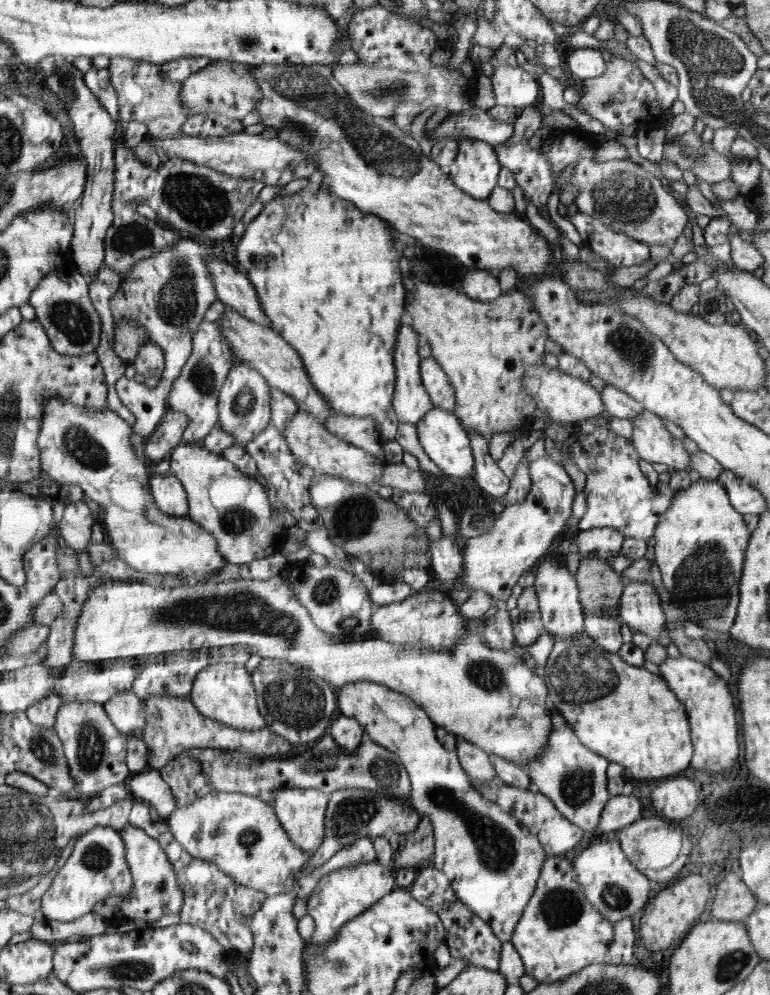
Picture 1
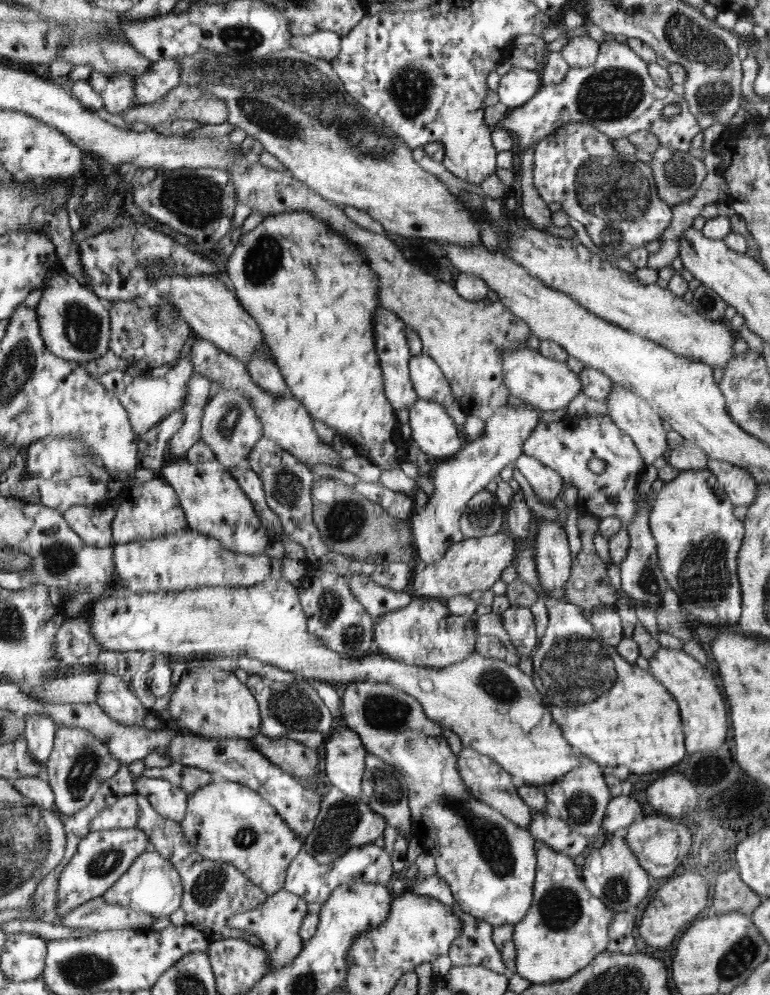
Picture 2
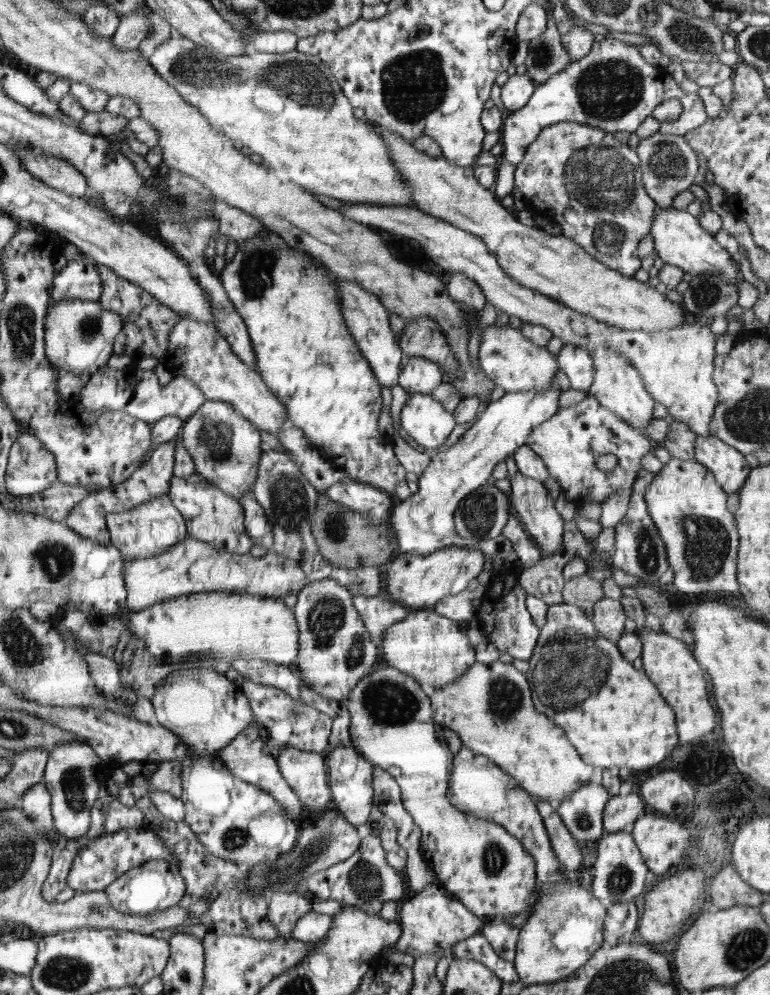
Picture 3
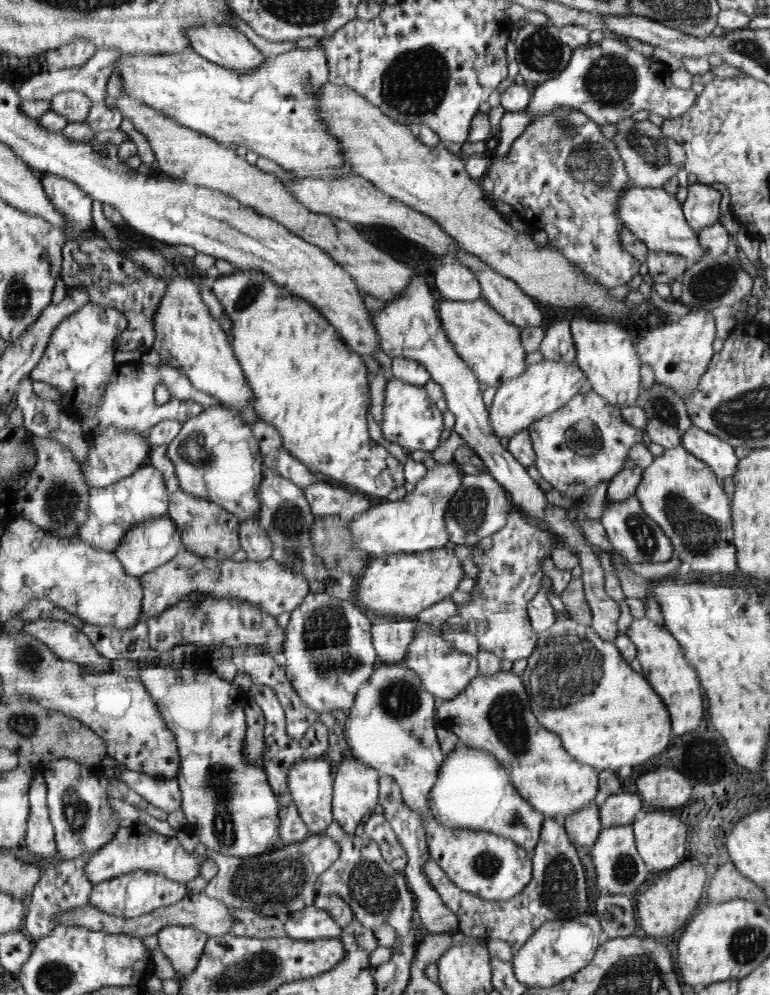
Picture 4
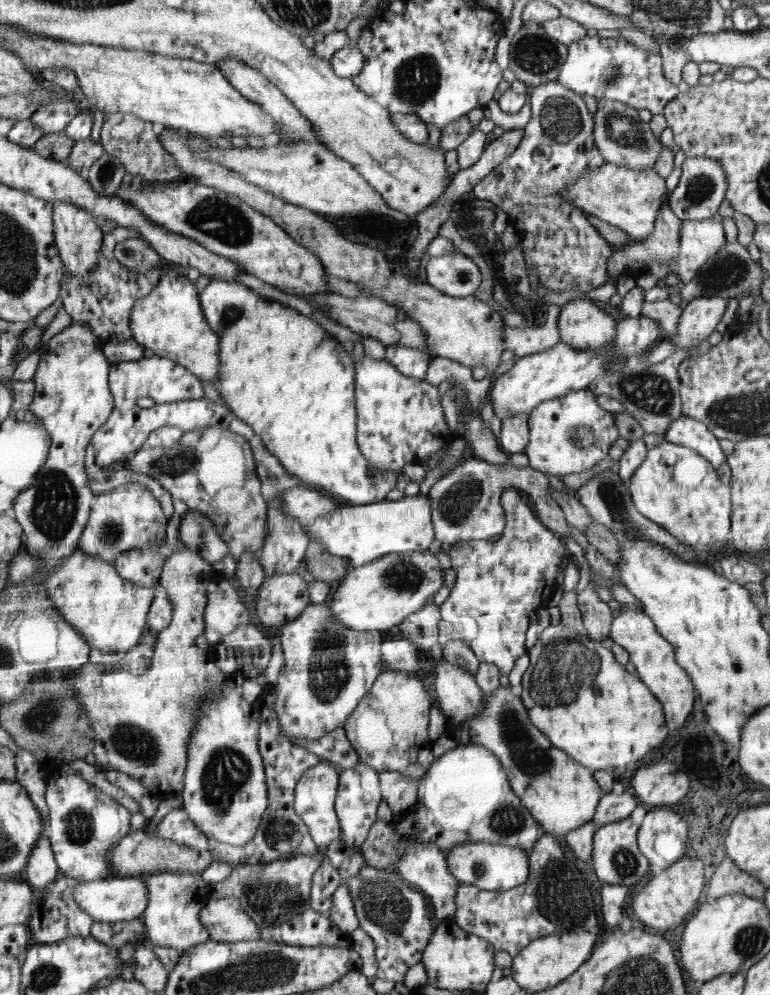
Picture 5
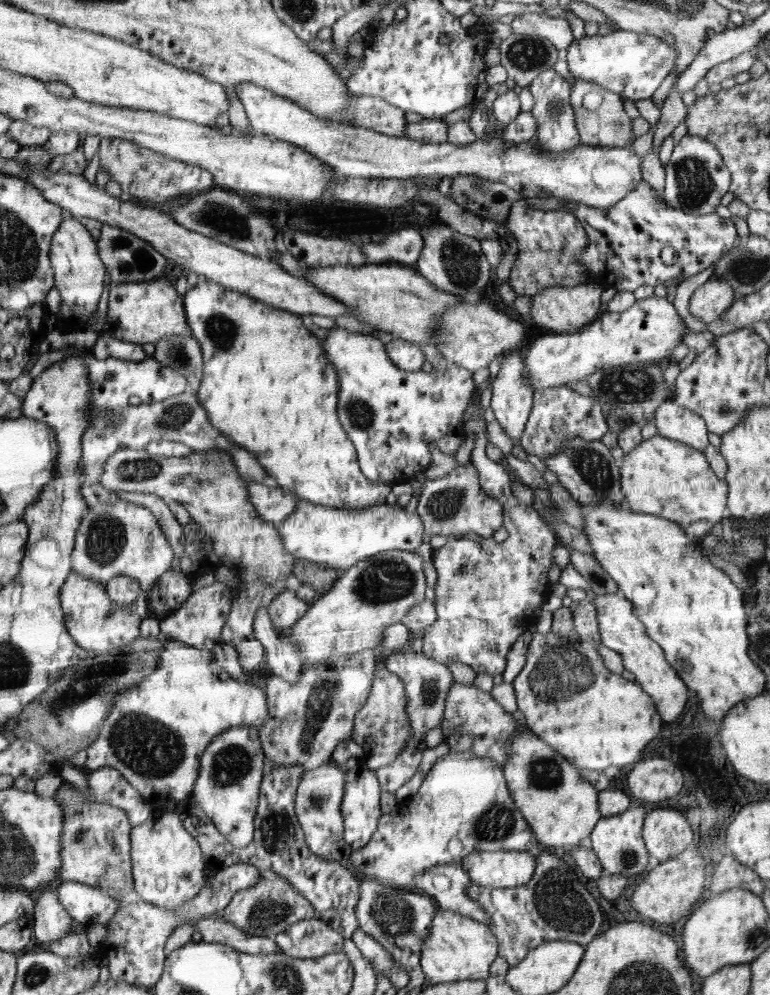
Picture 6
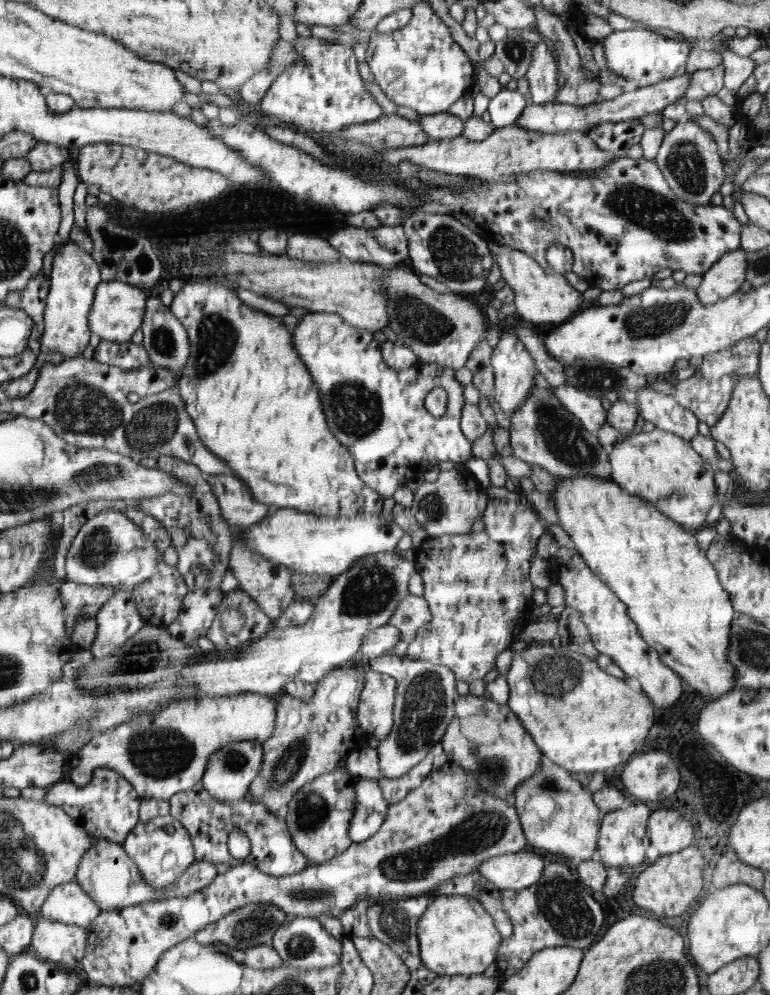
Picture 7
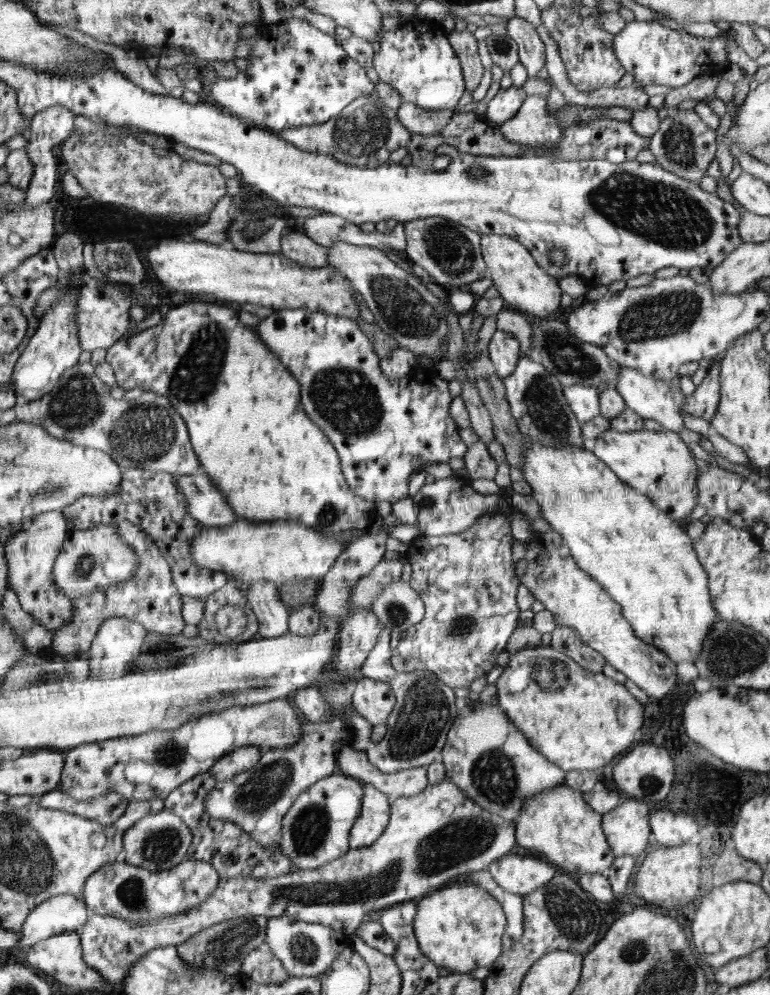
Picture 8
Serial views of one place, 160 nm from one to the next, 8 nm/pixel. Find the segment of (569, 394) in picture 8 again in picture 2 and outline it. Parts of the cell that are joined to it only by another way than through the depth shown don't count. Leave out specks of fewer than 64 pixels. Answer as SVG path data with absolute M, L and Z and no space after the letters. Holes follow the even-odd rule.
M570 415L561 421L540 421L530 433L523 446L523 453L537 458L542 464L553 468L562 477L566 486L578 489L578 498L582 502L584 510L590 515L596 515L601 519L607 516L617 516L626 527L631 523L633 516L640 510L640 496L637 489L638 481L646 467L641 452L634 441L617 424L613 423L608 415ZM592 458L600 458L607 463L606 469L600 474L592 473L588 469L588 462Z

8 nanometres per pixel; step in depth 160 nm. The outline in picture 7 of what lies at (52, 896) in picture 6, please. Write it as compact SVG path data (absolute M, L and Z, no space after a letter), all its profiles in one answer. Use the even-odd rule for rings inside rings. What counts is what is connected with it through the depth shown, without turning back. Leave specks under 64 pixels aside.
M36 918L32 953L42 961L79 968L88 953L88 932L84 927L62 924L51 918Z

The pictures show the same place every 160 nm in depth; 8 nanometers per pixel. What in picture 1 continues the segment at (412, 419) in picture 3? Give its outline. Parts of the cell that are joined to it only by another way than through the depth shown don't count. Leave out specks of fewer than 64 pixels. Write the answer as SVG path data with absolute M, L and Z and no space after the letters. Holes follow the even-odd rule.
M434 406L425 418L417 424L417 433L420 444L423 446L430 460L448 476L460 476L462 478L471 478L475 474L475 458L470 446L469 436L466 434L460 418L454 414L448 414L448 411L442 412Z

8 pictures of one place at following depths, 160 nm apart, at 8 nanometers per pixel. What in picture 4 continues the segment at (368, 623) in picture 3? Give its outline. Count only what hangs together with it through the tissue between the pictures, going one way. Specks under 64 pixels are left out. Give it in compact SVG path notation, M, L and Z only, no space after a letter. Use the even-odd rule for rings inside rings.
M371 614L369 618L373 625L373 645L382 662L390 665L393 663L402 664L408 645L413 641L415 628L418 625L417 621L414 618L384 618L383 616L371 616Z

